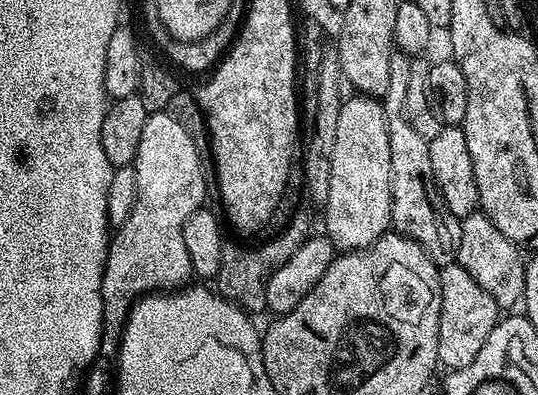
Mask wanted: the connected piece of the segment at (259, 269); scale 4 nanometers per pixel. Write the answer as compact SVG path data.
M299 213L276 237L269 238L264 245L251 245L255 243L224 244L221 251L221 271L217 278L218 292L222 293L227 300L246 309L248 314L256 315L255 313L264 312L267 309L265 287L269 283L271 272L281 263L285 263L285 259L289 259L293 255L293 251L297 251L297 247L301 247L301 243L305 243L312 233L310 215Z

